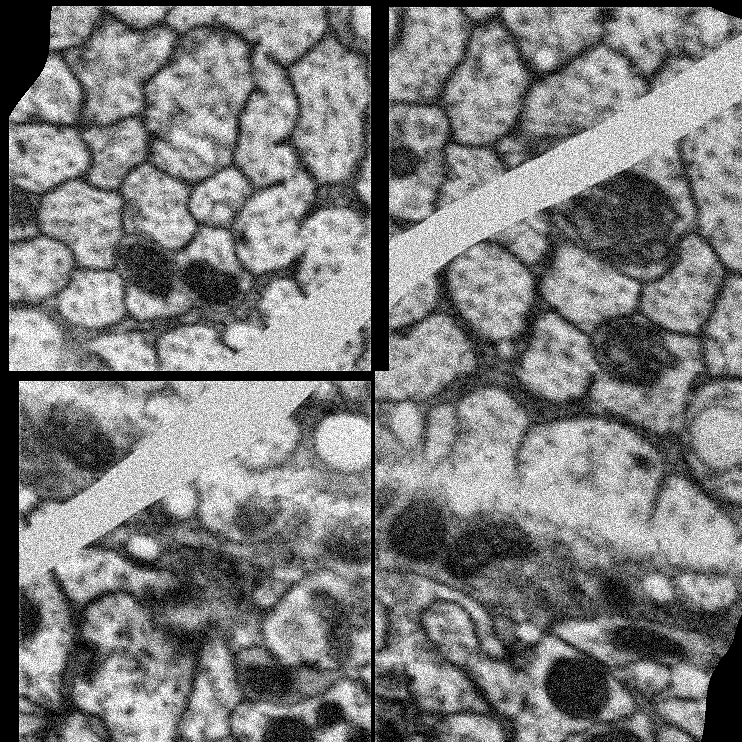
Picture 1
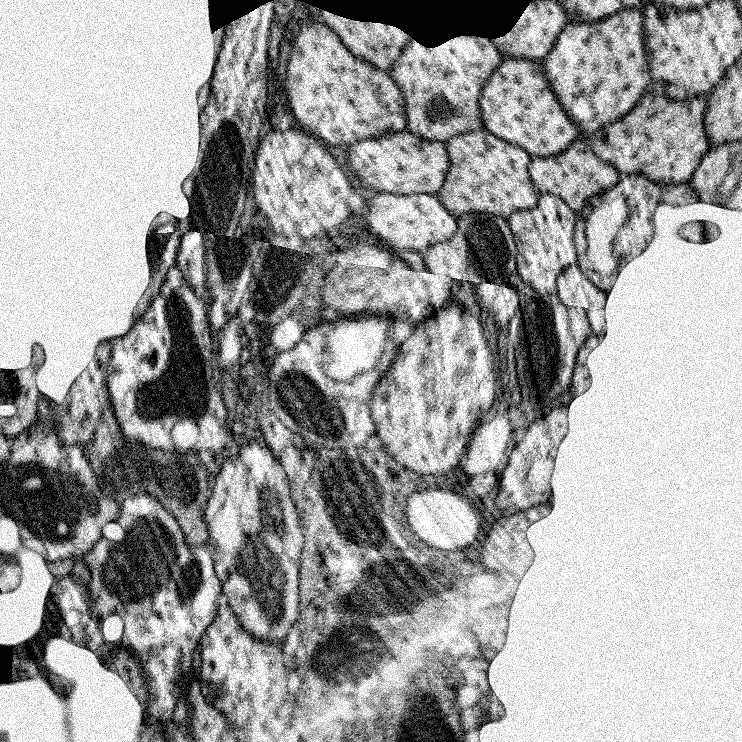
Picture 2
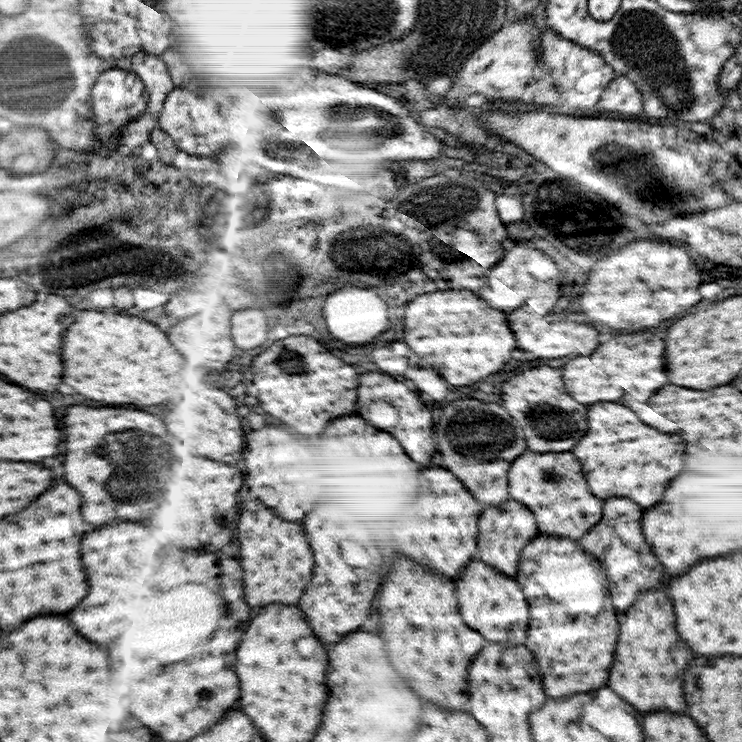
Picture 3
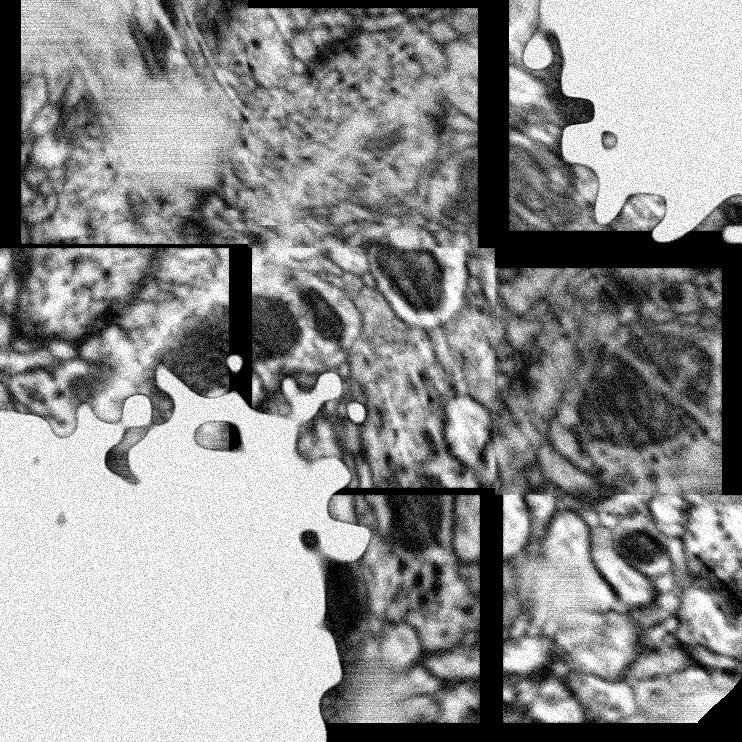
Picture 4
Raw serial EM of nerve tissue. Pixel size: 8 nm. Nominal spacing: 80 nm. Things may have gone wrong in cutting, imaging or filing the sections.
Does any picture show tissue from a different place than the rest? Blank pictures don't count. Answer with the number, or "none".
4

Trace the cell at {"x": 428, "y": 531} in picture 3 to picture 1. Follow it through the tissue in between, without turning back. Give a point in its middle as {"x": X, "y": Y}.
{"x": 268, "y": 234}

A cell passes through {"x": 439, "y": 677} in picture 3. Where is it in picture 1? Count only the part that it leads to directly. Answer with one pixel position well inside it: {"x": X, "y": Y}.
{"x": 332, "y": 86}

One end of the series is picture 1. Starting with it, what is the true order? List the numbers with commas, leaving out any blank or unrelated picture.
1, 2, 3

